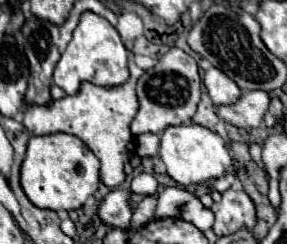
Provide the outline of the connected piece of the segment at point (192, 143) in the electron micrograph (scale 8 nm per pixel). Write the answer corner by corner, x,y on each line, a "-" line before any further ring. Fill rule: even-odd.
198,124
166,128
160,138
158,156
166,164
168,176
174,178
182,186
204,184
216,176
226,174
230,170
230,166
234,166
234,158
230,154
228,144
224,142
224,138
204,126
198,126

